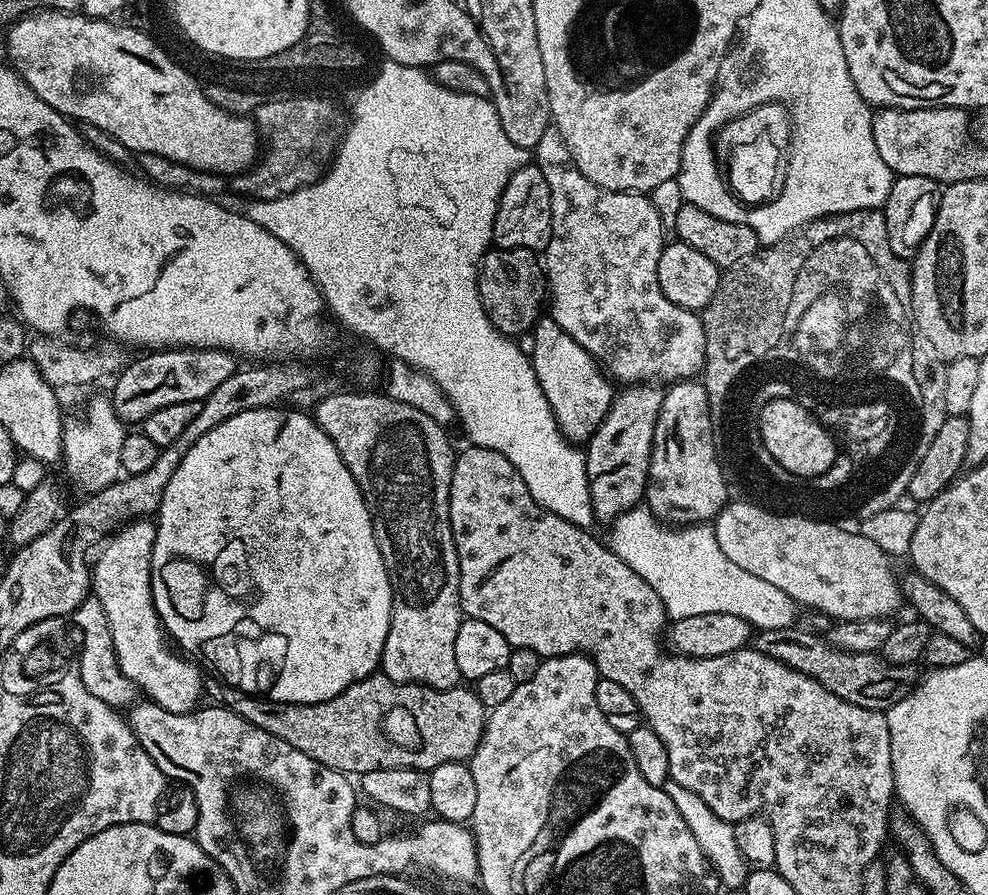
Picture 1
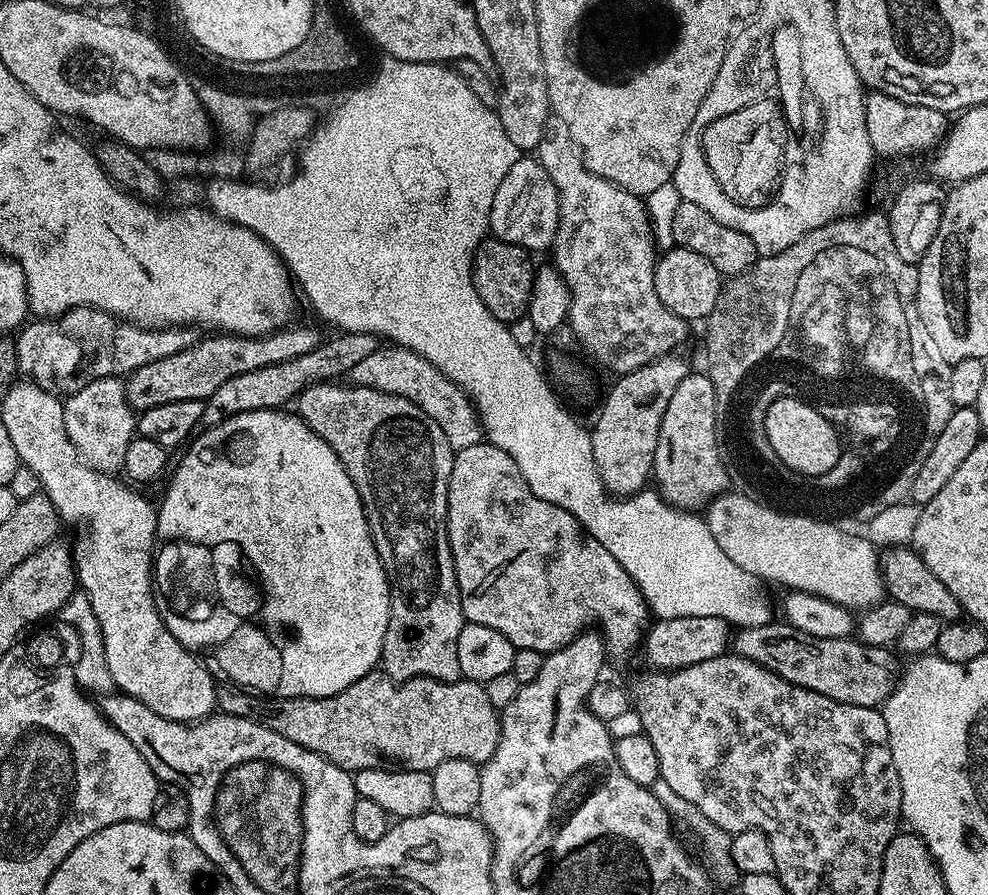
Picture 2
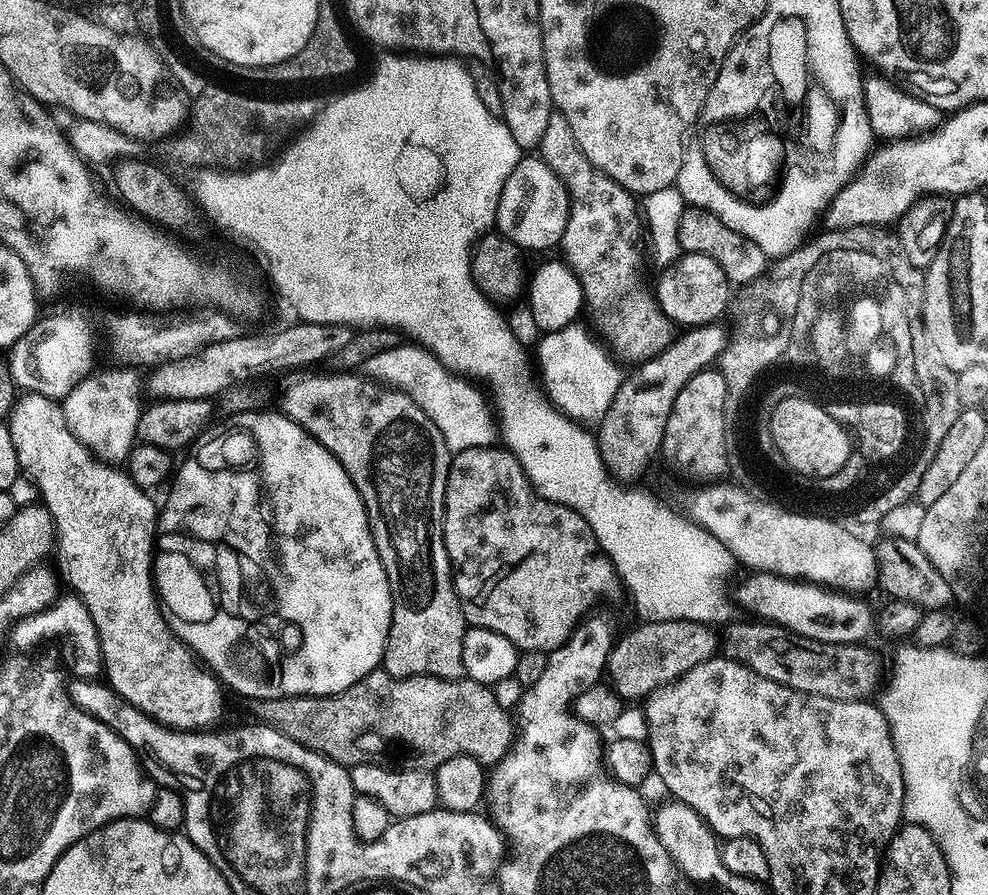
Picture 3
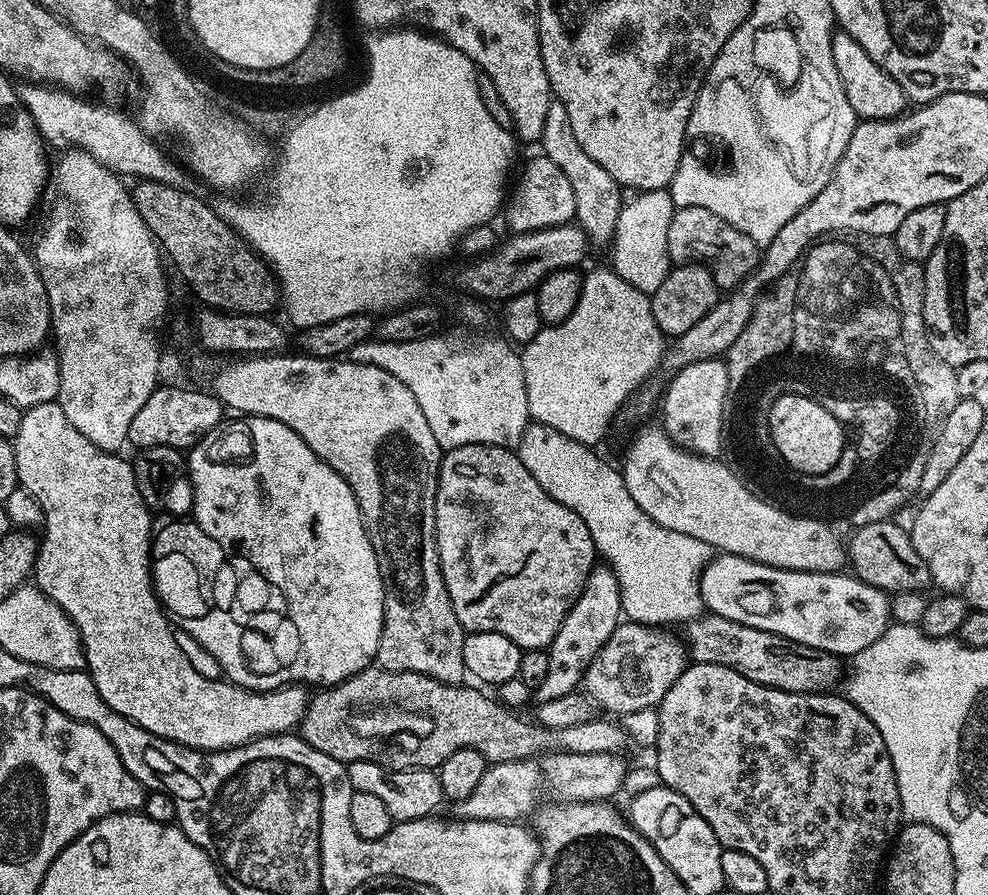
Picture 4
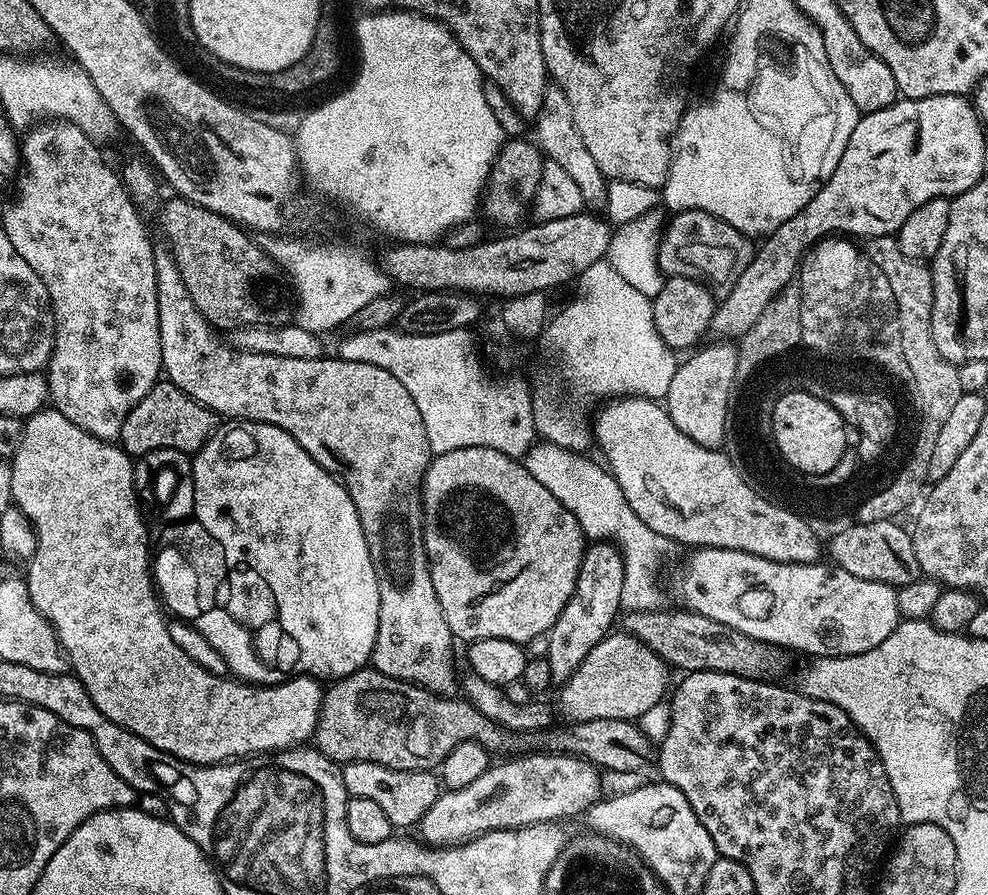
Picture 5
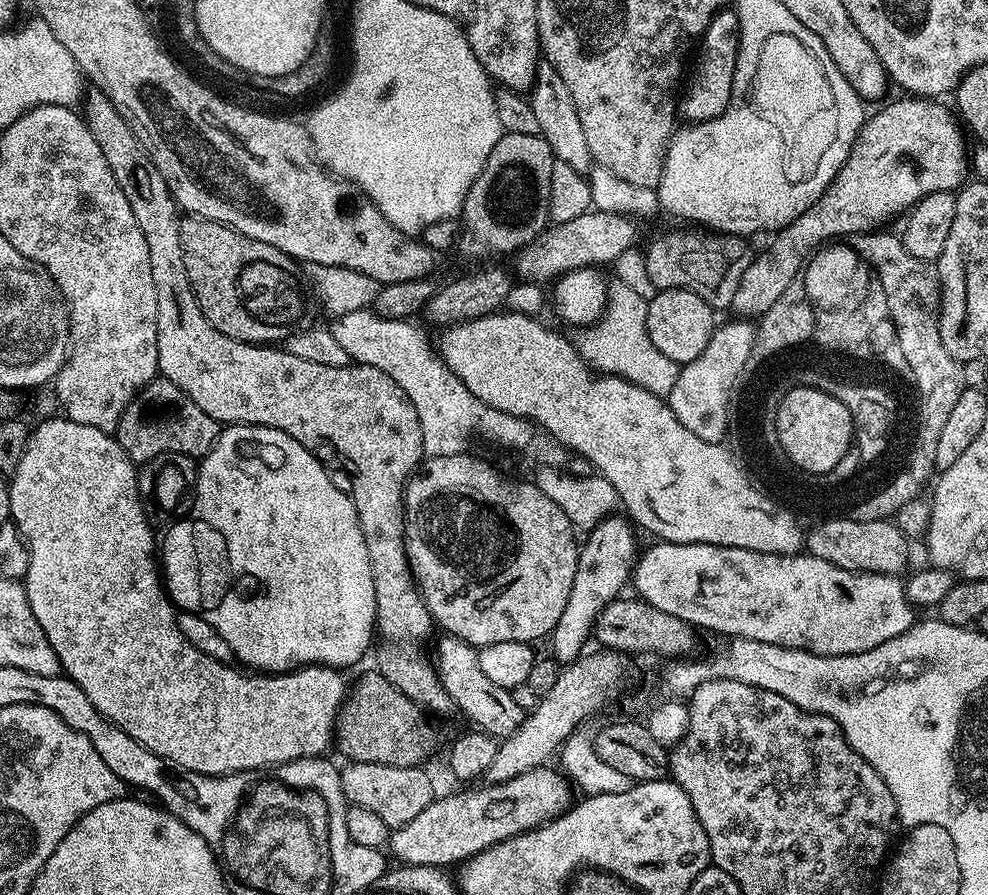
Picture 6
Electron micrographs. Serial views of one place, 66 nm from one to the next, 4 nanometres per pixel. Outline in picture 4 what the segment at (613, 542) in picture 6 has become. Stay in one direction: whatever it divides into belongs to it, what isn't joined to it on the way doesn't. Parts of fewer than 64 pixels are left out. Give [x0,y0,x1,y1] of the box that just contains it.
[534,566,621,701]

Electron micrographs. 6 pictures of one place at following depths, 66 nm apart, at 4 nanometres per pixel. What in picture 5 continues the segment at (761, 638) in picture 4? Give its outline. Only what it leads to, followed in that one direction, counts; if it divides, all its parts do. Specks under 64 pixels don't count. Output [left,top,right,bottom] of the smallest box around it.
[622,610,790,680]

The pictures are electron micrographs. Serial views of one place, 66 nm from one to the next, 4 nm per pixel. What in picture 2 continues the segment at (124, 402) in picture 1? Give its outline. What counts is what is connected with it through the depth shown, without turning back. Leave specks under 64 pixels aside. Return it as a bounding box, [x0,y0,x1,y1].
[124,326,322,413]

